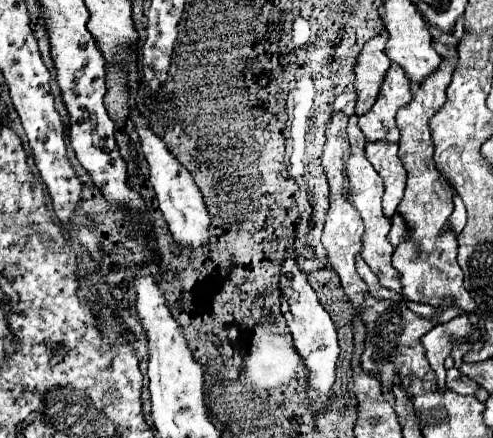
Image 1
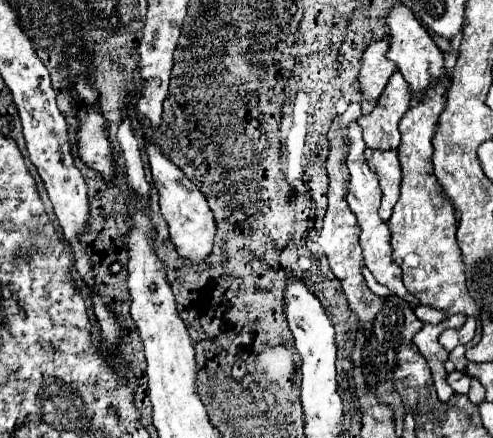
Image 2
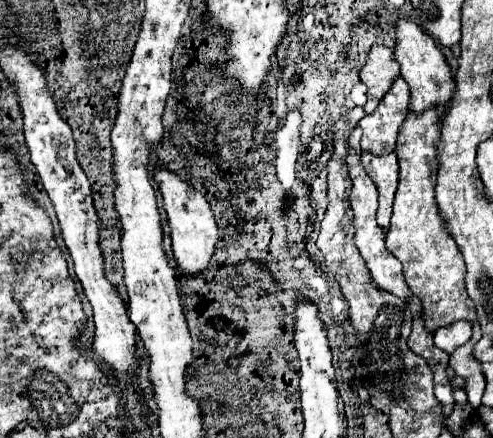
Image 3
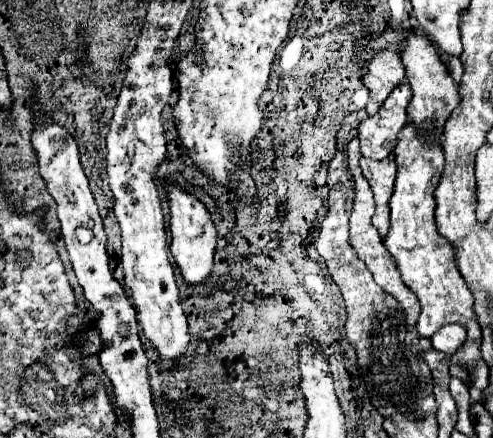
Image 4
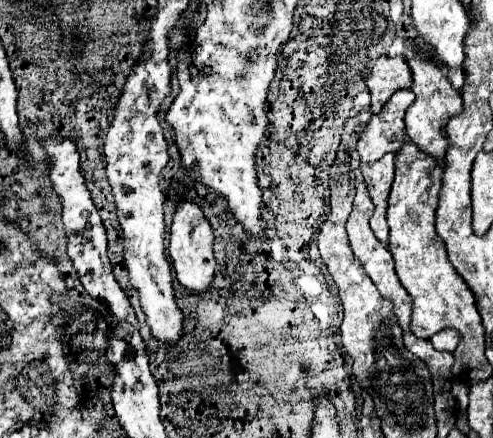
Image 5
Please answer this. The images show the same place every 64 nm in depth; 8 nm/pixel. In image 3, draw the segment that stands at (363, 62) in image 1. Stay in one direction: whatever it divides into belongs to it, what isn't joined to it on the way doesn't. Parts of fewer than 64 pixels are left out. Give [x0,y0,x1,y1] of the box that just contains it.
[360,46,400,114]

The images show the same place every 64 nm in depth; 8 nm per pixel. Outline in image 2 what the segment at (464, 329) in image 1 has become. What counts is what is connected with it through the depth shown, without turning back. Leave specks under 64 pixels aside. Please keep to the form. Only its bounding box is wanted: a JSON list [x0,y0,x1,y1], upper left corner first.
[412,314,466,402]

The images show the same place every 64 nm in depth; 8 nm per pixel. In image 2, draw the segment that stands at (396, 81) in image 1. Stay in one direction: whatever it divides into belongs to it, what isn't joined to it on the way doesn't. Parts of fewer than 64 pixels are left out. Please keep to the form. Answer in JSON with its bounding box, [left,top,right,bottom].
[358,72,412,150]

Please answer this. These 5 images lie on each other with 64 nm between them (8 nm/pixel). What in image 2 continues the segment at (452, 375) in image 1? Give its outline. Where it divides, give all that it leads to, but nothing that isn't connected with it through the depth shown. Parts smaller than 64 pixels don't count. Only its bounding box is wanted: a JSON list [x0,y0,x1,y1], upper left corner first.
[448,372,470,394]

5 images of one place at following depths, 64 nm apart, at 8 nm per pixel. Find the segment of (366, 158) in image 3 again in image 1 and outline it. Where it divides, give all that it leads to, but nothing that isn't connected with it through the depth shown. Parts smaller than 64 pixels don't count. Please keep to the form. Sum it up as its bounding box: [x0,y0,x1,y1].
[366,142,406,218]

